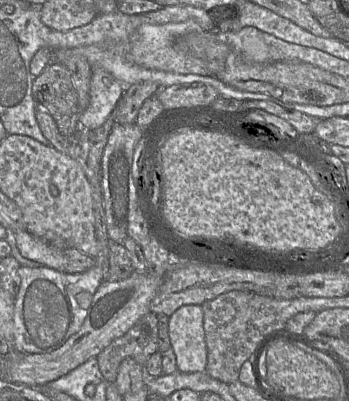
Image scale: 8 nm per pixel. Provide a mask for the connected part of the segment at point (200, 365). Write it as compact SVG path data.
M184 305L169 317L169 338L179 372L206 372L207 345L201 305Z

